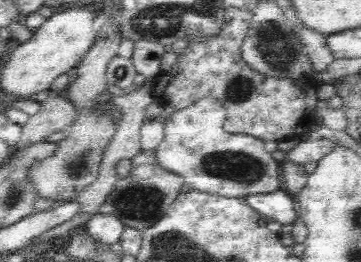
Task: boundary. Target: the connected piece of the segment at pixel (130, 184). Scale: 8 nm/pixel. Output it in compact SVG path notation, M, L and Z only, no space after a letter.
M140 149L131 159L130 173L126 177L118 177L112 187L112 191L106 195L104 201L94 209L94 211L80 212L78 215L70 218L68 227L85 224L96 214L113 215L118 218L125 226L133 227L137 230L143 230L152 227L162 213L176 201L180 193L180 185L183 183L183 177L163 169L155 159L155 150Z

